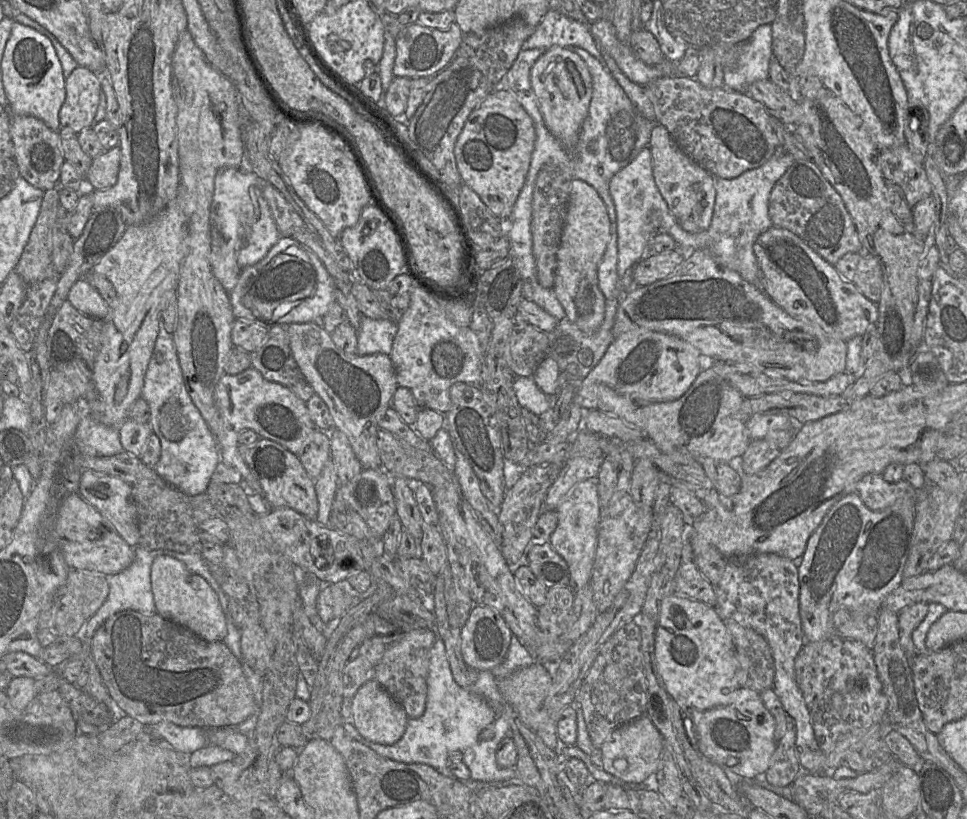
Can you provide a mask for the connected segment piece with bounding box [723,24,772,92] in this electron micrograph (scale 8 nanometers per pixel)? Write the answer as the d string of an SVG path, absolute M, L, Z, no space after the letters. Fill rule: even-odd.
M764 24L740 45L737 66L723 69L723 87L737 92L746 92L753 82L768 79L771 58L772 28L770 24Z

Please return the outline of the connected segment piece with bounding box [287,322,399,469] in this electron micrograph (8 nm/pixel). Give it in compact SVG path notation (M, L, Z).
M314 322L290 324L287 333L293 357L314 393L327 405L334 428L346 436L363 468L381 468L376 442L377 423L391 407L399 386L390 355L347 354L335 345L323 327Z

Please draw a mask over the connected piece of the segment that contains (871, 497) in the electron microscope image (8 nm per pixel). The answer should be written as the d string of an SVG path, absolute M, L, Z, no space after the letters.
M867 474L856 485L855 492L872 511L883 510L899 499L913 500L920 498L920 490L904 479L890 483L880 474Z

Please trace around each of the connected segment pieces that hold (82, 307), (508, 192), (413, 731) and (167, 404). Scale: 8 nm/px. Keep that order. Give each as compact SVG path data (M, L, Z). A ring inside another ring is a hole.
M84 278L76 281L70 288L67 301L88 317L107 319L109 316L109 306Z
M494 89L474 109L454 148L462 182L468 185L499 219L509 218L525 183L536 143L534 122L507 89Z
M513 635L505 659L491 670L470 670L472 685L463 689L453 679L444 642L437 638L430 650L430 663L427 676L427 698L423 715L409 718L403 736L392 745L383 745L365 739L350 720L344 720L346 733L354 740L369 747L378 755L387 759L413 764L428 765L449 778L454 778L449 769L449 753L455 750L463 754L462 762L468 767L471 779L476 782L502 782L515 776L515 767L502 768L496 763L496 748L500 741L509 735L509 724L503 705L517 716L516 711L501 696L497 682L516 670L528 667L535 658ZM485 729L494 731L493 738L481 740L480 734Z
M162 327L147 366L141 395L150 408L149 424L152 433L157 435L161 443L161 455L155 466L157 474L162 477L167 484L186 495L194 496L205 493L211 476L220 462L220 449L216 438L189 396L172 334L162 329Z

